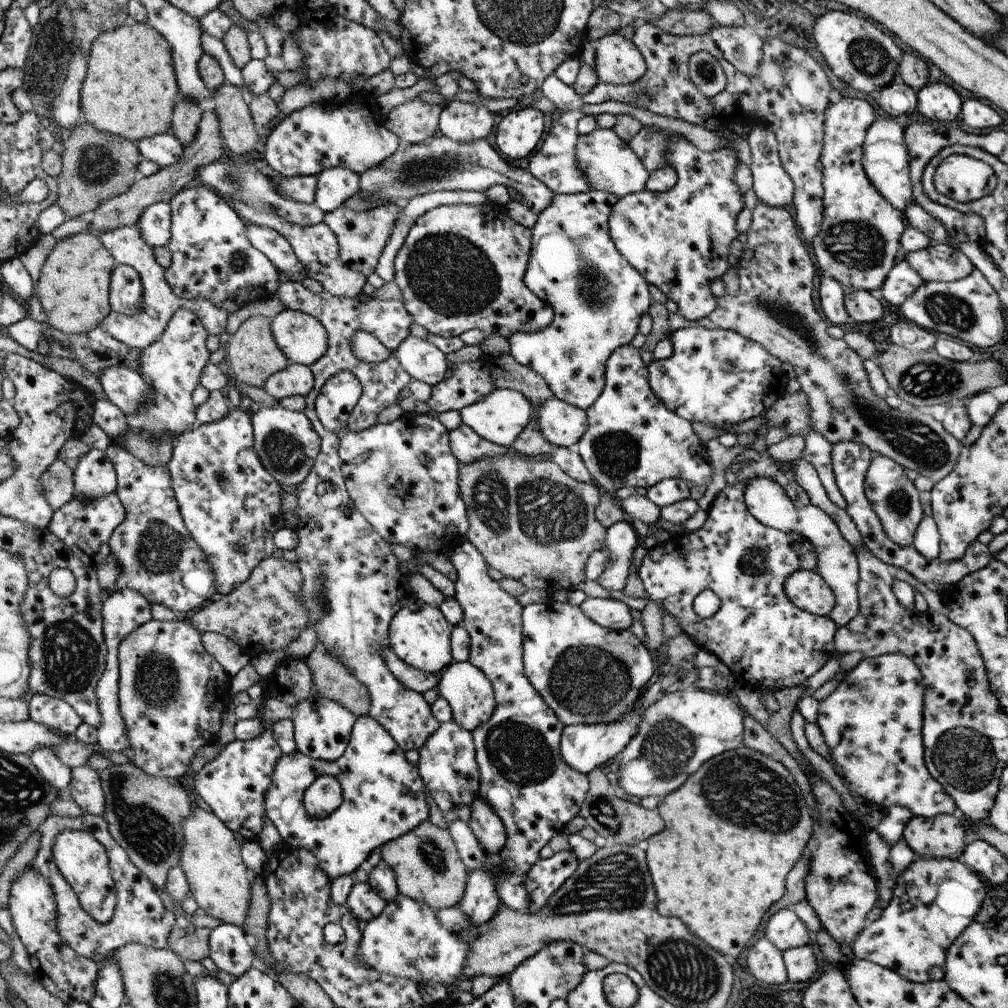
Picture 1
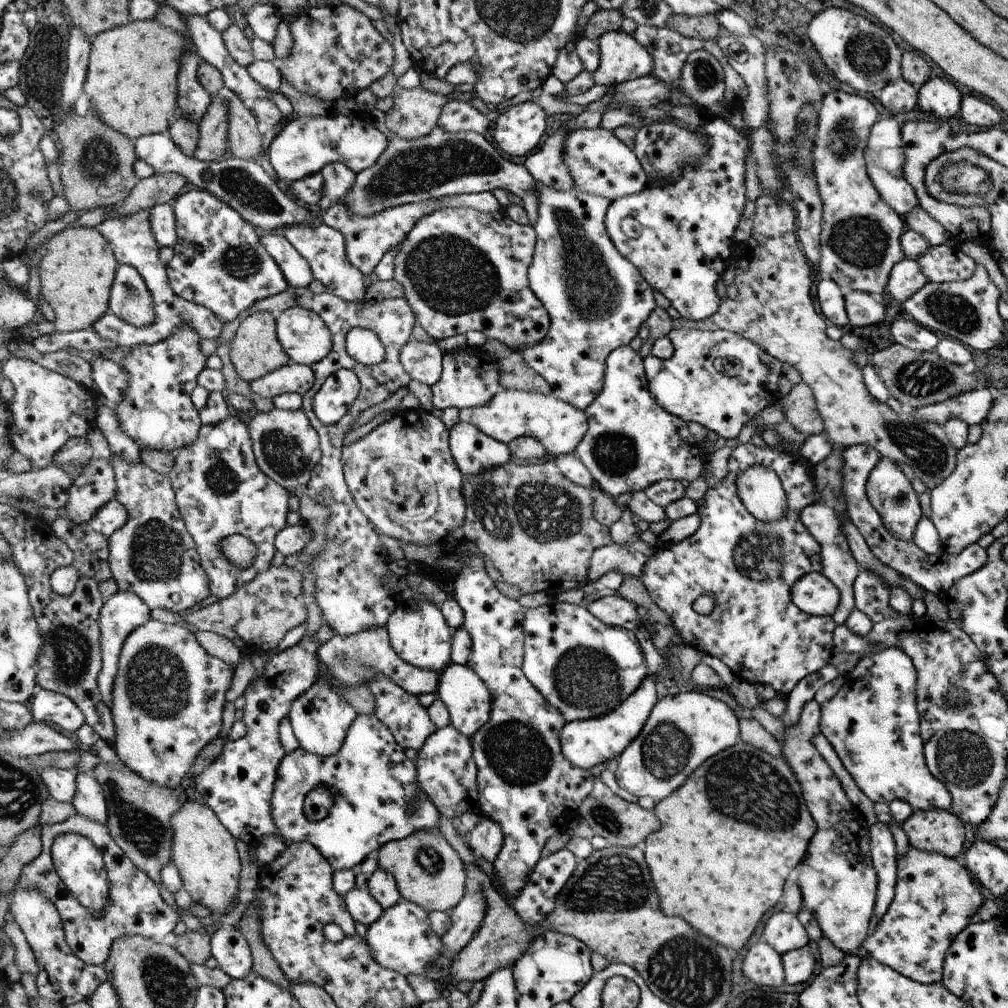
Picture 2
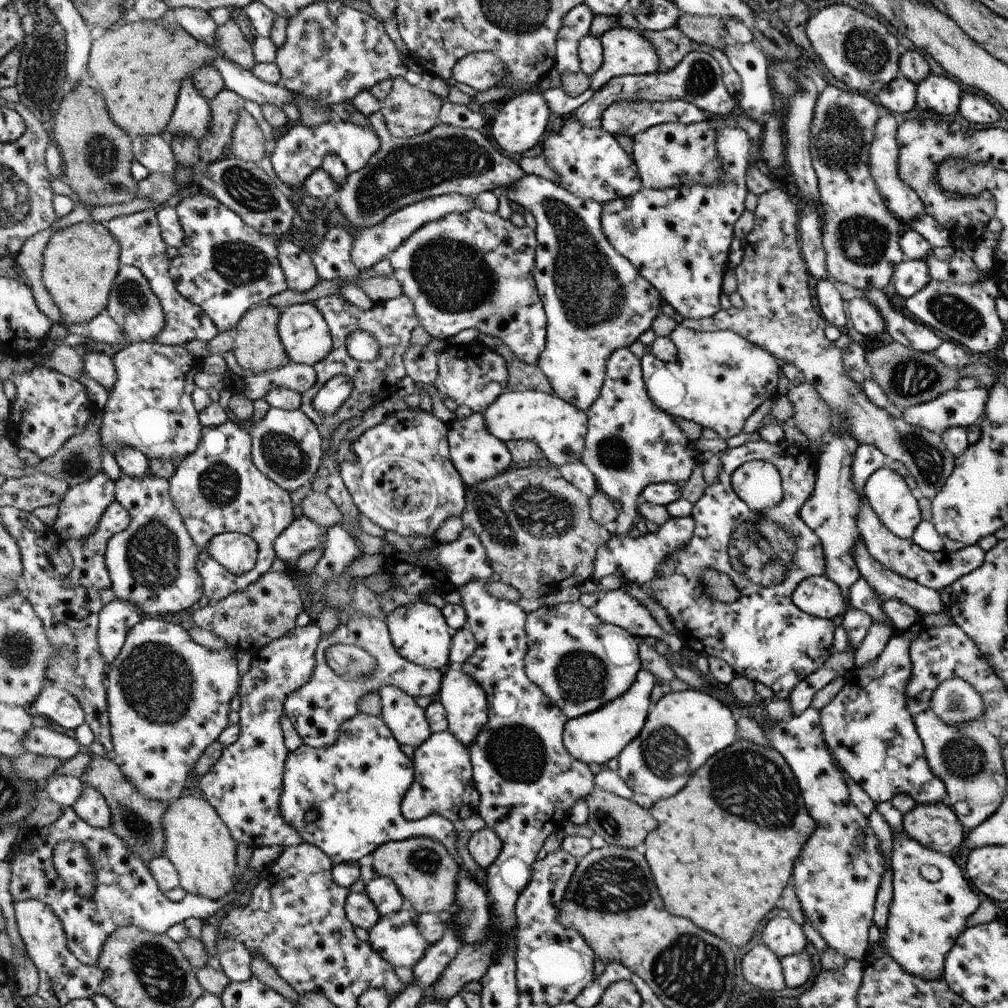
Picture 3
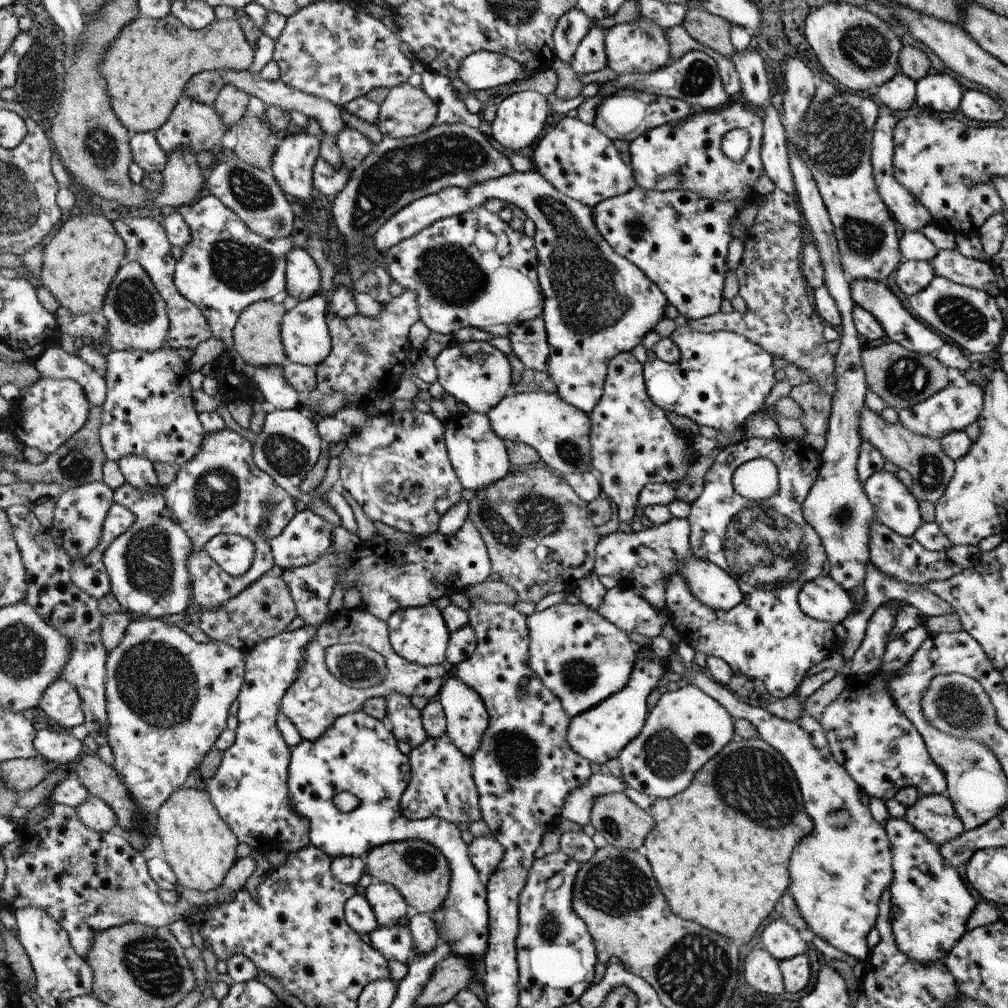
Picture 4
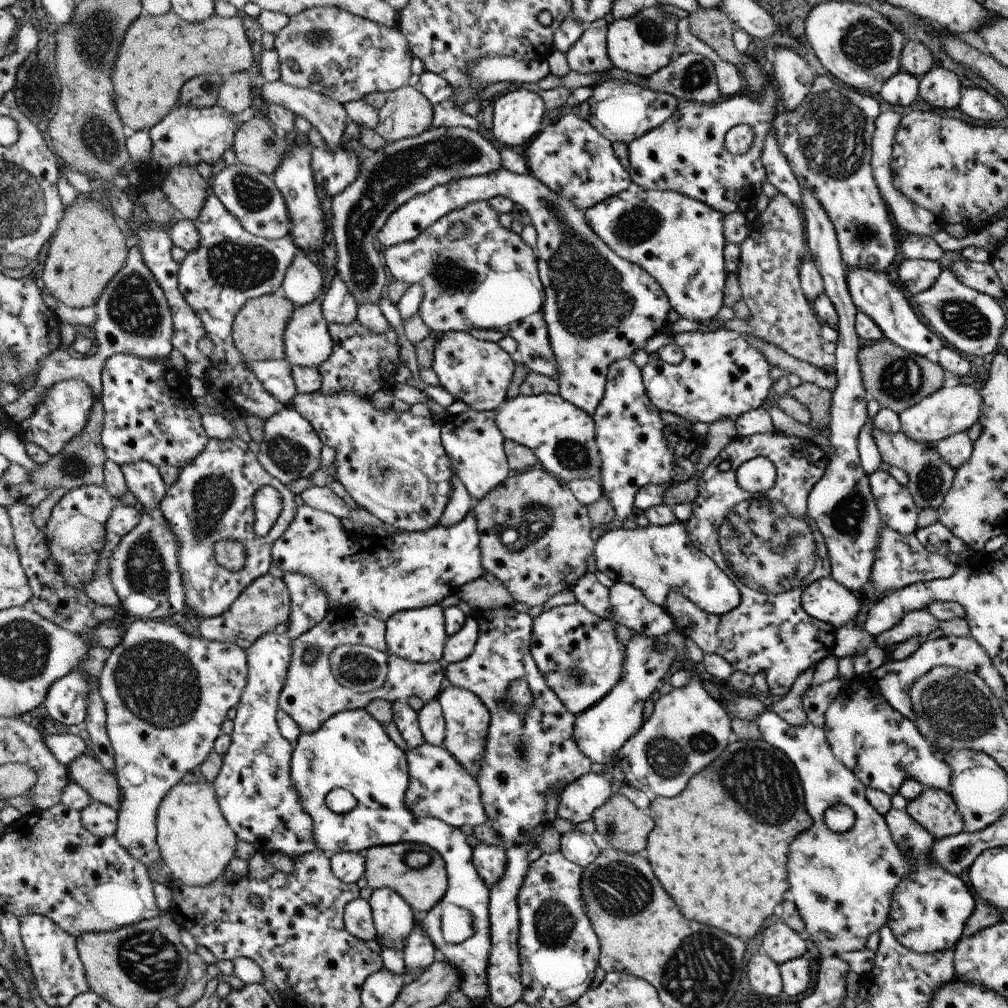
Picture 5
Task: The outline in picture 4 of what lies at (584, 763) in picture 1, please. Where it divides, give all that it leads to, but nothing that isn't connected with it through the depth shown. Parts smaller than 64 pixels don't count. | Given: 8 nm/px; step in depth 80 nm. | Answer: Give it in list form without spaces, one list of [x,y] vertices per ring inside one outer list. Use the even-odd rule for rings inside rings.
[[[645,647],[636,658],[635,670],[626,687],[583,715],[571,718],[567,741],[578,756],[605,767],[609,760],[617,758],[620,752],[640,735],[647,721],[646,716],[649,716],[646,698],[658,686],[660,678],[666,672],[660,660],[661,658],[658,658],[649,647]]]

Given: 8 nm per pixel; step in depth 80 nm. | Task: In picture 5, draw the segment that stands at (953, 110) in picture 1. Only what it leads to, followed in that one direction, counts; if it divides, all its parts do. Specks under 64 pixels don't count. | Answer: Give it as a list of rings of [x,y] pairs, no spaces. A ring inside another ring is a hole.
[[[931,68],[919,79],[918,98],[932,108],[956,108],[963,96],[962,86],[956,74],[944,68]]]

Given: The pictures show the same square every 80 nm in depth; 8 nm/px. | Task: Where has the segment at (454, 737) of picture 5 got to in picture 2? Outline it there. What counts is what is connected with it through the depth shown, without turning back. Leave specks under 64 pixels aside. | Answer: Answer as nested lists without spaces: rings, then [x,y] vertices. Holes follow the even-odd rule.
[[[453,663],[444,671],[437,697],[448,710],[450,725],[468,739],[491,720],[491,694],[474,670],[468,669],[465,665]]]

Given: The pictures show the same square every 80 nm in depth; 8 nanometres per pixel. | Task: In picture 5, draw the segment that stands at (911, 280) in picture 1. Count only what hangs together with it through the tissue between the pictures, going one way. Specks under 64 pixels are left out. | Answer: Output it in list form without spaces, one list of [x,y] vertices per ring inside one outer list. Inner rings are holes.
[[[905,259],[898,272],[902,286],[913,295],[927,291],[940,276],[942,265],[928,259]]]

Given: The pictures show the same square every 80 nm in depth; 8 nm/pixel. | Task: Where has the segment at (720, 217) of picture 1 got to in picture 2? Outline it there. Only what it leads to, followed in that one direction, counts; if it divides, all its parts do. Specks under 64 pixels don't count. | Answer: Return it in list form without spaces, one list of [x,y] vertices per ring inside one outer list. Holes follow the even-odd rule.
[[[711,117],[704,130],[710,137],[711,150],[698,165],[685,167],[675,183],[649,185],[639,193],[612,201],[606,216],[607,233],[615,247],[635,264],[655,290],[670,300],[671,306],[680,313],[680,318],[690,321],[708,319],[721,308],[722,301],[716,293],[716,284],[726,270],[726,260],[732,254],[732,238],[746,204],[744,164],[750,147],[749,138],[720,117]],[[624,218],[634,218],[640,224],[642,230],[638,238],[630,238],[622,230]]]

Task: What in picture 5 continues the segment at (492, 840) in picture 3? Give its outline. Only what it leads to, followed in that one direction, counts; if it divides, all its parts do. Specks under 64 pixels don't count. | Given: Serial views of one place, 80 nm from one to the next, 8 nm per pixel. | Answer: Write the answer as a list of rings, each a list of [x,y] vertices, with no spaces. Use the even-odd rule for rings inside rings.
[[[480,843],[475,847],[475,865],[488,886],[496,886],[503,879],[507,856],[502,846]]]

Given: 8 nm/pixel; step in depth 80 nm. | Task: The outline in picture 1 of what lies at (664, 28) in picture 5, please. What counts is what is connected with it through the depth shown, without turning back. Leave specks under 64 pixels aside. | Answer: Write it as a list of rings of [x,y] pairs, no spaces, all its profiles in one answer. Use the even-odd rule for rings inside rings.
[[[614,32],[600,38],[596,43],[594,68],[600,82],[612,85],[630,85],[639,82],[647,73],[647,62],[634,42]]]

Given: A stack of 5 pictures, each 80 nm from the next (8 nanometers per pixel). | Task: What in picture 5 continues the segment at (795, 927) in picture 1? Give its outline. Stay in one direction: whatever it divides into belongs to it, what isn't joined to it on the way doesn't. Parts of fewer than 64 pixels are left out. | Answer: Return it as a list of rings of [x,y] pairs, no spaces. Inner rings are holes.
[[[782,920],[764,930],[762,946],[763,952],[778,965],[806,953],[805,940]]]

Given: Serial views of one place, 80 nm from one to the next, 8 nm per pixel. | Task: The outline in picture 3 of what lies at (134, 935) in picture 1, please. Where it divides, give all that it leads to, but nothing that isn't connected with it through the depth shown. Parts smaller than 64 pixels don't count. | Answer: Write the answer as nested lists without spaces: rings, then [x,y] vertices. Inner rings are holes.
[[[64,807],[64,816],[52,824],[42,828],[33,828],[30,839],[36,850],[32,854],[18,852],[10,861],[13,872],[12,894],[14,901],[37,899],[50,904],[63,921],[68,934],[69,946],[86,965],[98,965],[103,959],[108,940],[119,928],[136,926],[151,934],[166,934],[170,927],[184,923],[188,918],[197,918],[205,922],[224,908],[230,902],[241,898],[240,894],[232,892],[222,896],[220,900],[208,900],[200,894],[186,894],[180,902],[168,900],[168,892],[164,892],[159,882],[152,877],[147,864],[138,856],[133,856],[124,840],[120,840],[111,828],[99,828],[89,824],[74,807]],[[62,842],[80,842],[88,848],[92,862],[98,864],[98,886],[102,888],[101,895],[96,899],[82,898],[78,890],[72,890],[58,872],[55,866],[56,848]]]

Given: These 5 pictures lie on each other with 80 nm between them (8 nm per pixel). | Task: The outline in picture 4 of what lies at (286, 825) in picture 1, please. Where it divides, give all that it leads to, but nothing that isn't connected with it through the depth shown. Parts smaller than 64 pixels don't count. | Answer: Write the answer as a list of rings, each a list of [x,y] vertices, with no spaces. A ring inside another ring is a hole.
[[[357,711],[340,716],[320,740],[300,742],[291,750],[291,758],[292,812],[307,818],[310,843],[327,856],[356,858],[390,842],[412,840],[425,841],[442,852],[451,866],[451,890],[446,902],[431,918],[444,944],[450,944],[456,956],[472,960],[478,976],[484,968],[483,959],[490,943],[486,886],[470,862],[468,846],[456,824],[437,817],[411,821],[403,815],[402,797],[411,782],[411,760],[398,750],[393,732],[370,714]],[[340,792],[350,792],[358,798],[354,810],[340,812],[334,806],[334,796]]]

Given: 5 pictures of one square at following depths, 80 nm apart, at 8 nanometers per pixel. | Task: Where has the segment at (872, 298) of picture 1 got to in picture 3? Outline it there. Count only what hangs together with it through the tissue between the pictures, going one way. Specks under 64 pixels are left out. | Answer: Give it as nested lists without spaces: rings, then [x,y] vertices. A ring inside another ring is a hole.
[[[866,296],[852,298],[846,302],[847,316],[850,318],[849,322],[854,330],[864,336],[874,336],[885,331],[884,318],[880,314],[880,310],[872,305]]]

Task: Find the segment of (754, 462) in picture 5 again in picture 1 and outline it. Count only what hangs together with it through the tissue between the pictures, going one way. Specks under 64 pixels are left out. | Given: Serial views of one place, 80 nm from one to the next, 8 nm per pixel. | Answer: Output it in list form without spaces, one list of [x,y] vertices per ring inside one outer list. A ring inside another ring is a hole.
[[[756,478],[748,480],[746,502],[753,517],[761,524],[784,533],[798,532],[811,542],[816,550],[818,564],[816,571],[823,580],[834,590],[838,603],[831,612],[830,617],[840,627],[846,627],[860,614],[859,606],[859,558],[850,541],[843,536],[838,522],[824,512],[823,509],[809,504],[807,507],[797,508],[788,498],[778,482],[772,478]]]

